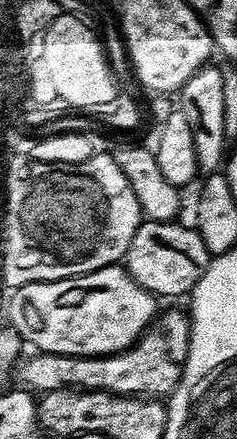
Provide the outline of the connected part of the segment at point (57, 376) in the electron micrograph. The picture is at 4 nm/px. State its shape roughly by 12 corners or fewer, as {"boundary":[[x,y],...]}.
{"boundary":[[159,311],[111,356],[34,354],[38,394],[98,388],[166,398],[188,358],[189,315]]}

